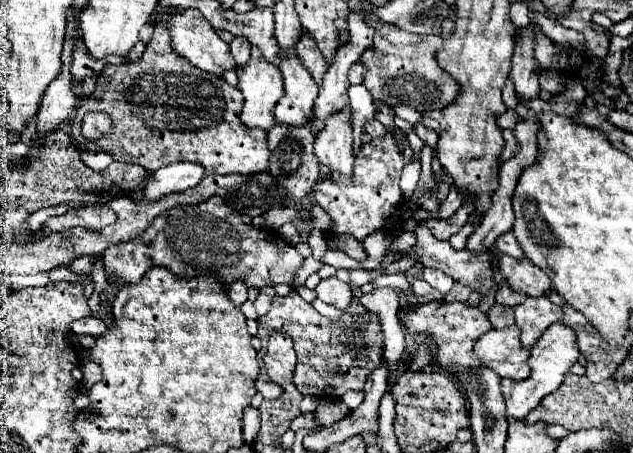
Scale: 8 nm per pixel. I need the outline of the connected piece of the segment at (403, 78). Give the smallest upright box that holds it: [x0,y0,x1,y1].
[361,16,459,112]

